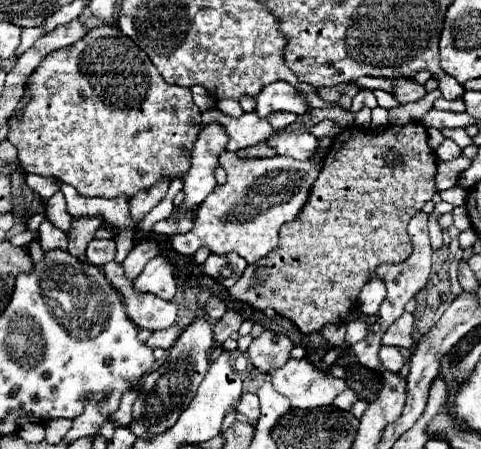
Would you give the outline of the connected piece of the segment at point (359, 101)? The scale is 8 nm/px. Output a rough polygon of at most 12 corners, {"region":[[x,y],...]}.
{"region":[[359,91],[353,99],[351,111],[361,107],[375,109],[377,99],[373,91]]}

